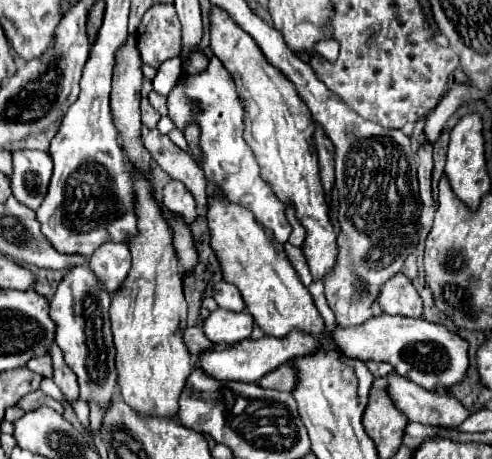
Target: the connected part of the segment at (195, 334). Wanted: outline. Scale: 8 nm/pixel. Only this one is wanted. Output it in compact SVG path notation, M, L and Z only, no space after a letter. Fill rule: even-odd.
M187 327L183 331L183 343L187 345L187 351L197 357L201 351L207 351L213 343L205 337L203 329L201 327Z

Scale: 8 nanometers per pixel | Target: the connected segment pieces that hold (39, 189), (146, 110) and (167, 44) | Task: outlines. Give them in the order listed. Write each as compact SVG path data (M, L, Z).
M15 151L13 153L13 195L31 209L39 209L51 181L53 161L45 151Z
M141 99L141 119L143 119L143 125L147 129L155 129L157 127L157 121L161 119L161 115L149 105L147 99Z
M151 5L137 29L141 61L157 69L163 61L177 57L181 27L171 5Z

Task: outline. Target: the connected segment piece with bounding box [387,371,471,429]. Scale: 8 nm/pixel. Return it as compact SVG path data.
M397 371L387 375L387 395L409 421L423 425L455 429L471 415L471 411L453 395L427 391L409 379L403 379Z

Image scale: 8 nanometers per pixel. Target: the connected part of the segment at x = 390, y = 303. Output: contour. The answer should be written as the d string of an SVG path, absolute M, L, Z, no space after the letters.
M401 273L393 275L387 283L383 283L379 293L379 307L389 315L403 315L403 317L423 315L423 301L417 289Z

